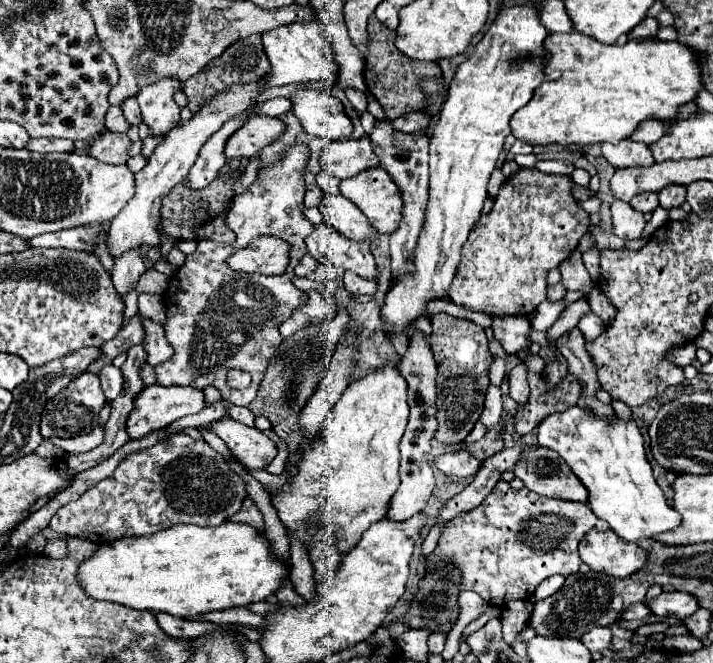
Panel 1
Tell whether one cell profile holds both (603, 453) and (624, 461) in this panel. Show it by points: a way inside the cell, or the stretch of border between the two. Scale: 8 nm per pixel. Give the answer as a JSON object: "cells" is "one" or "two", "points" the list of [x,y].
{"cells":"one","points":[[609,459]]}

